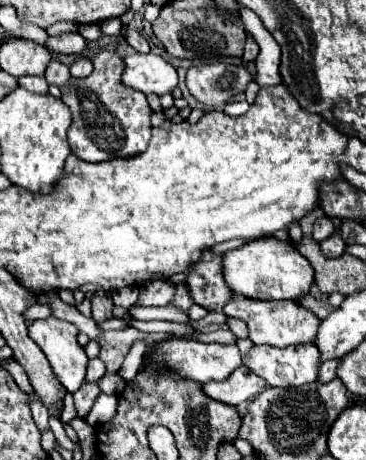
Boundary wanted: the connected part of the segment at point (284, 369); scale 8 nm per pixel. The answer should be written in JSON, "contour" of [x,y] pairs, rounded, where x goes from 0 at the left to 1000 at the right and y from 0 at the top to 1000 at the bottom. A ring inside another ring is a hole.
{"contour":[[[861,748],[751,757],[691,752],[664,791],[713,817],[735,839],[828,839],[872,826],[872,757]]]}

